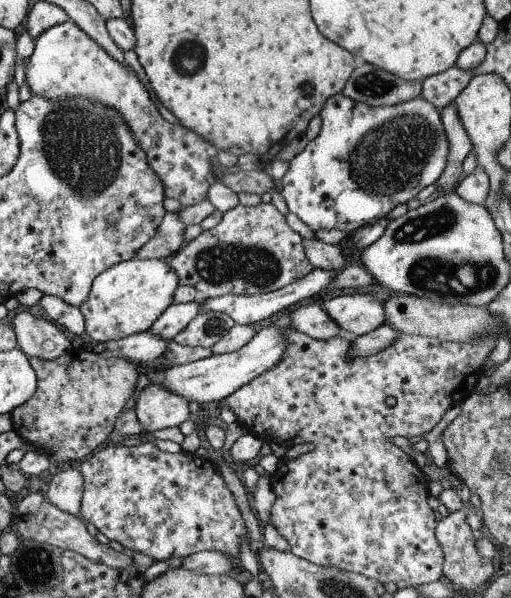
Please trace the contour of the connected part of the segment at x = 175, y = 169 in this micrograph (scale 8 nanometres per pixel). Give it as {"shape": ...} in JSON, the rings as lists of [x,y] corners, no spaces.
{"shape":[[[68,20],[51,26],[33,40],[33,51],[25,66],[23,82],[30,89],[31,96],[42,97],[47,101],[64,99],[65,97],[83,97],[87,101],[99,103],[102,107],[116,111],[122,117],[132,140],[135,140],[136,144],[144,151],[148,168],[160,179],[165,198],[176,200],[180,208],[185,210],[206,200],[208,187],[216,181],[213,175],[213,166],[215,165],[217,148],[191,130],[180,126],[178,122],[173,124],[164,120],[158,113],[154,102],[150,100],[146,88],[136,77],[136,73],[128,65],[124,66],[108,56],[105,50],[102,50],[72,21]]]}

